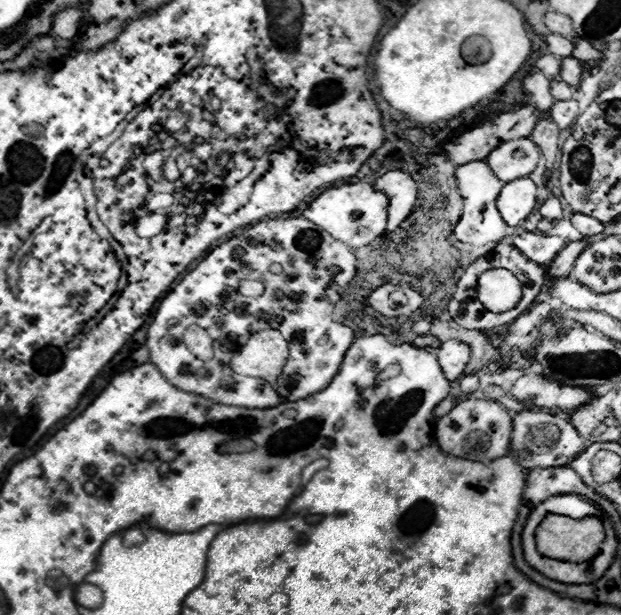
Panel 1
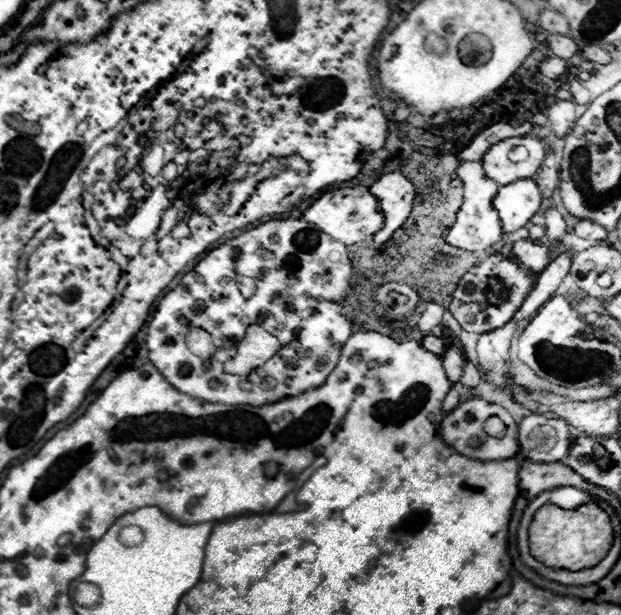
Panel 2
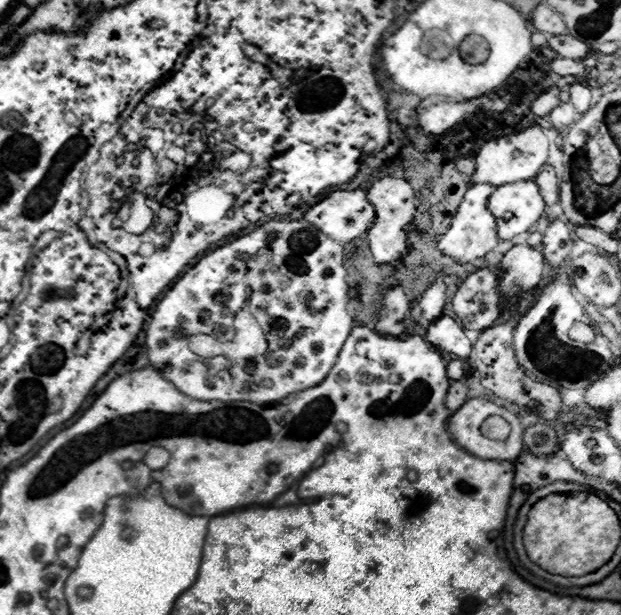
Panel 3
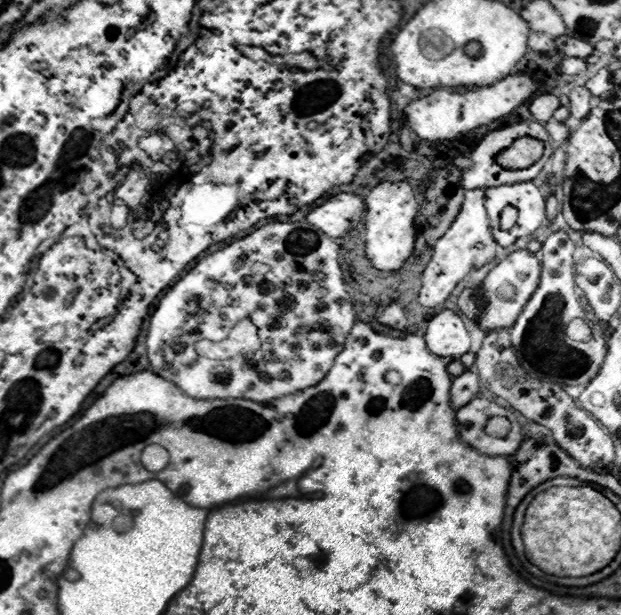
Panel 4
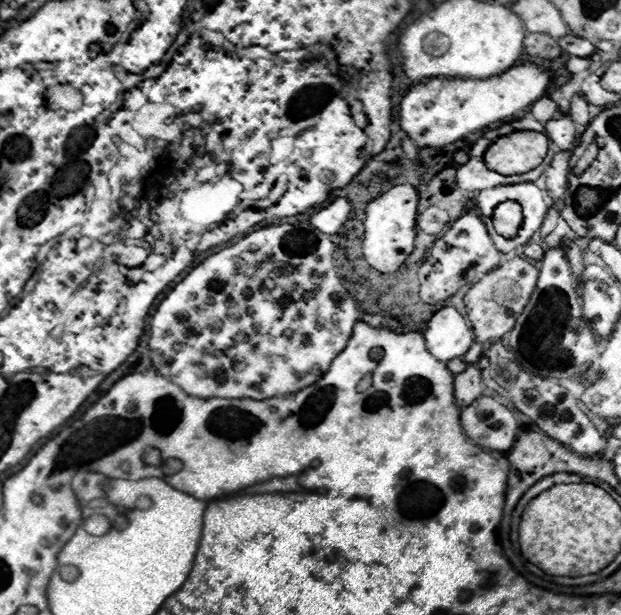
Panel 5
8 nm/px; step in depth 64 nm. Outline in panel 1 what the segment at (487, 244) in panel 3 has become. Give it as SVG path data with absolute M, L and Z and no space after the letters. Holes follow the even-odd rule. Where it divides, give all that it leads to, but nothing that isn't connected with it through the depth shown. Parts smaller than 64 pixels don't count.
M474 160L468 164L462 164L456 168L456 178L458 178L458 188L460 188L460 196L464 198L464 210L462 216L454 228L454 238L472 246L484 246L488 242L498 242L506 236L506 226L504 220L500 218L500 212L496 210L496 198L504 186L504 182L500 182L492 170L488 168L488 164L484 160Z

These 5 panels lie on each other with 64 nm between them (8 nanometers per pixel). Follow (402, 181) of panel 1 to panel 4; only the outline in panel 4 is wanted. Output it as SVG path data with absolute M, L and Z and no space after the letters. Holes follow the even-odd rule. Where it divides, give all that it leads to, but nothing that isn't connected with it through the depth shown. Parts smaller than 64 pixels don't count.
M382 182L366 198L366 256L370 264L382 272L398 270L414 252L414 218L418 202L414 190L406 182Z

